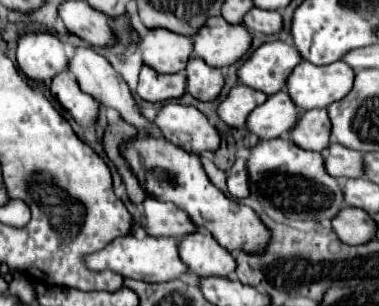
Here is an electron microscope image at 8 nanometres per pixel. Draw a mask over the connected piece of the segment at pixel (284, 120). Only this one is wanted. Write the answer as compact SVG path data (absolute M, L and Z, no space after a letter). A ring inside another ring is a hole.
M281 90L273 96L269 96L265 104L257 106L247 116L245 128L251 134L259 136L261 140L277 138L277 136L287 138L287 134L289 134L291 126L295 124L295 120L297 120L297 108L291 102L291 98Z

